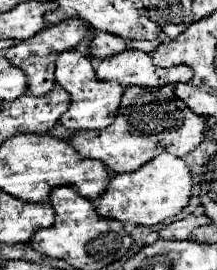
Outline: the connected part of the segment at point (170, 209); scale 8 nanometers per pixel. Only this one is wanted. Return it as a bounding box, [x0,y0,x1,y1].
[95,153,193,225]

